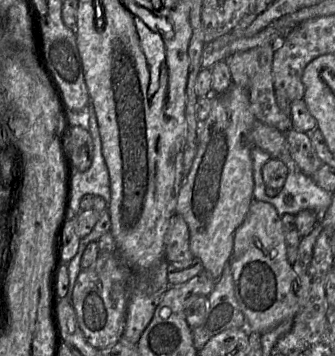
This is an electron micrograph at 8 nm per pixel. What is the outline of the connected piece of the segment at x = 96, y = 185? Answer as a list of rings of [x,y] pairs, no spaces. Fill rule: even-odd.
[[[91,99],[85,107],[87,107],[90,115],[89,132],[93,139],[94,156],[86,171],[74,172],[70,217],[77,217],[81,212],[80,202],[86,195],[102,197],[107,204],[111,200],[109,171],[103,156],[97,115]]]

